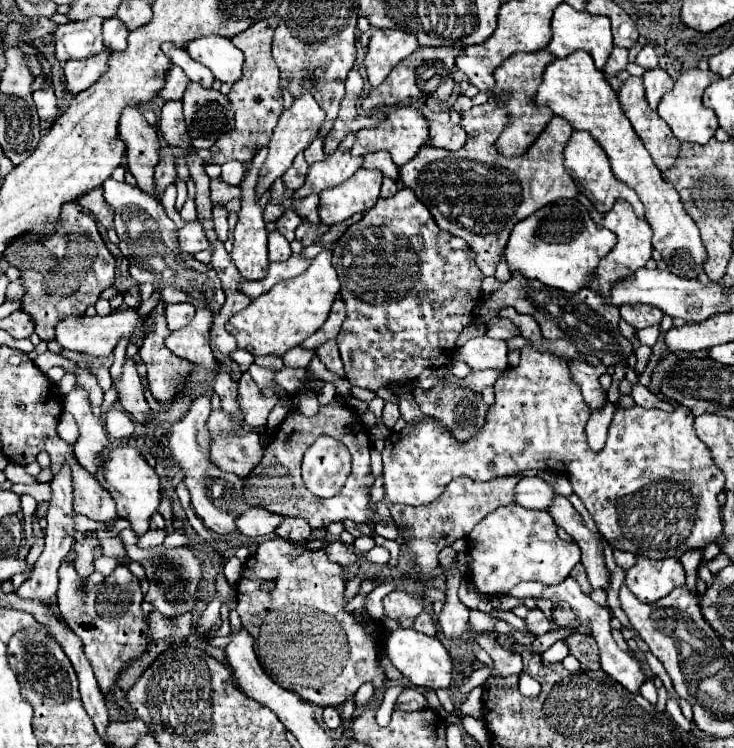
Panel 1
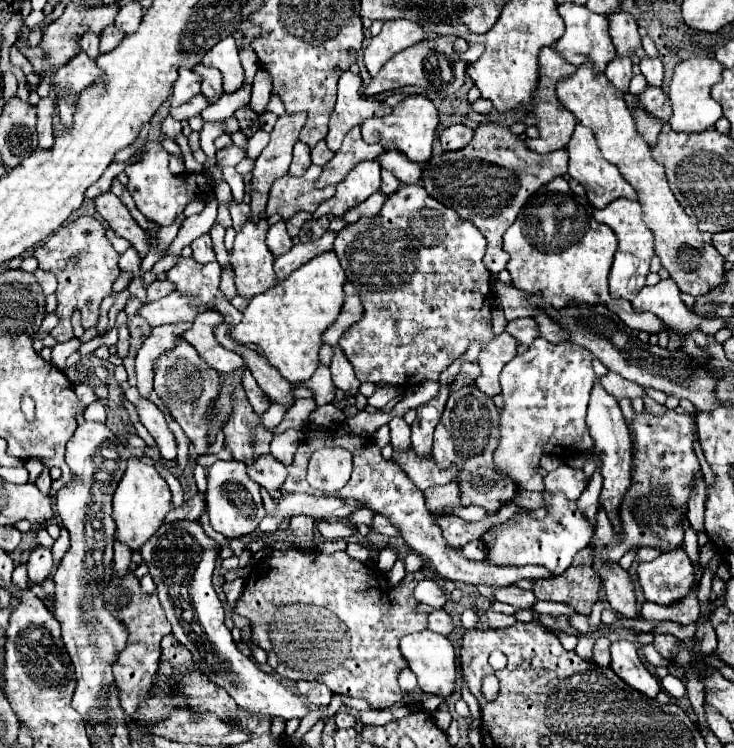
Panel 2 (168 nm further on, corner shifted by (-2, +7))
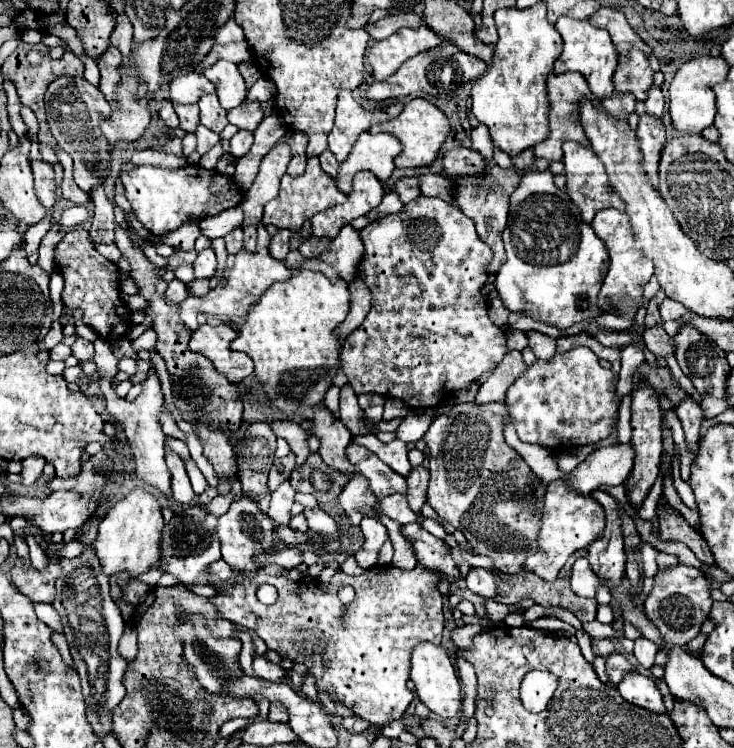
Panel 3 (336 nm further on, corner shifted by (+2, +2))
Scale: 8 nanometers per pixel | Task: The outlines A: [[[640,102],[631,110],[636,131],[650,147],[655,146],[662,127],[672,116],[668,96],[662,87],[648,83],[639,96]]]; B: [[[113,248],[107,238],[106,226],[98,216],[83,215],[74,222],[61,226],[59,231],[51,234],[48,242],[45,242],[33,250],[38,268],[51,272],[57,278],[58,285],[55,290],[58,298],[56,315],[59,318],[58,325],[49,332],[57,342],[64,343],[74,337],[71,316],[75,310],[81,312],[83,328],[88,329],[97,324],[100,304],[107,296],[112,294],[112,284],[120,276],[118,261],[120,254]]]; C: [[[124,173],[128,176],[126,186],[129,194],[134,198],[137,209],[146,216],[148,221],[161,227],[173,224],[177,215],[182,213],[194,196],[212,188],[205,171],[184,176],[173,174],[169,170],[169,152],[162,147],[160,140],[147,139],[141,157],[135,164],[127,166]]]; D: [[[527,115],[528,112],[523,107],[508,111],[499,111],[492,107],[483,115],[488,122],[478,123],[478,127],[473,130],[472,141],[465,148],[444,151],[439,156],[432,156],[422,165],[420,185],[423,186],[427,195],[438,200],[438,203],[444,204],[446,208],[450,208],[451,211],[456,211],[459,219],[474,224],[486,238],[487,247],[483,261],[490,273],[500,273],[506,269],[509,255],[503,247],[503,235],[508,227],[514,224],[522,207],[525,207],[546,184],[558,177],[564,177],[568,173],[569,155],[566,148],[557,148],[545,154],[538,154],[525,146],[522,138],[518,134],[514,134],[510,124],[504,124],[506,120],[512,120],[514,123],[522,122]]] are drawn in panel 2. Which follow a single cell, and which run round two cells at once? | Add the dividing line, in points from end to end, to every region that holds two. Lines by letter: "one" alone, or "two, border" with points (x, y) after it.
A: two, border (640, 101), (646, 109), (665, 122)
B: one
C: one
D: one

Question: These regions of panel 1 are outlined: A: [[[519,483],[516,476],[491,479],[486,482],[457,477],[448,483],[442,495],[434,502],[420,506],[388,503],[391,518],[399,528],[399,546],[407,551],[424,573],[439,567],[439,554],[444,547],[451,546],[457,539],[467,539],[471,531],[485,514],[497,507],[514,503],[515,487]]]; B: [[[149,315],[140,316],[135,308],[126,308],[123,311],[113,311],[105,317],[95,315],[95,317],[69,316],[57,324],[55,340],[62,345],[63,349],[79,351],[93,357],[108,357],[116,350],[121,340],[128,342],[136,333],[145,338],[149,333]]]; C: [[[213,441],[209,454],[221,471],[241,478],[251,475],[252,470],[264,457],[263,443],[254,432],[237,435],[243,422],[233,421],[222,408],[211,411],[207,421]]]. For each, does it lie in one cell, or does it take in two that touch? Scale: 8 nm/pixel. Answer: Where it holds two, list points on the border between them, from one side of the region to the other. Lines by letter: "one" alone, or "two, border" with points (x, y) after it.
A: one
B: one
C: one

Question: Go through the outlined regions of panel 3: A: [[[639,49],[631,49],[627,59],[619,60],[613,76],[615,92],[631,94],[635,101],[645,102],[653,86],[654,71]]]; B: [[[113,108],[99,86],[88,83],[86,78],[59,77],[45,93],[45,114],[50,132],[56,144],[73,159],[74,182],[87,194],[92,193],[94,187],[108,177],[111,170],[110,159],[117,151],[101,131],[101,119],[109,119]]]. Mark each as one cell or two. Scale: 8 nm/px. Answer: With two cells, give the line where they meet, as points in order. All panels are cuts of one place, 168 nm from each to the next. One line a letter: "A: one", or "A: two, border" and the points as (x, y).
A: one
B: one

